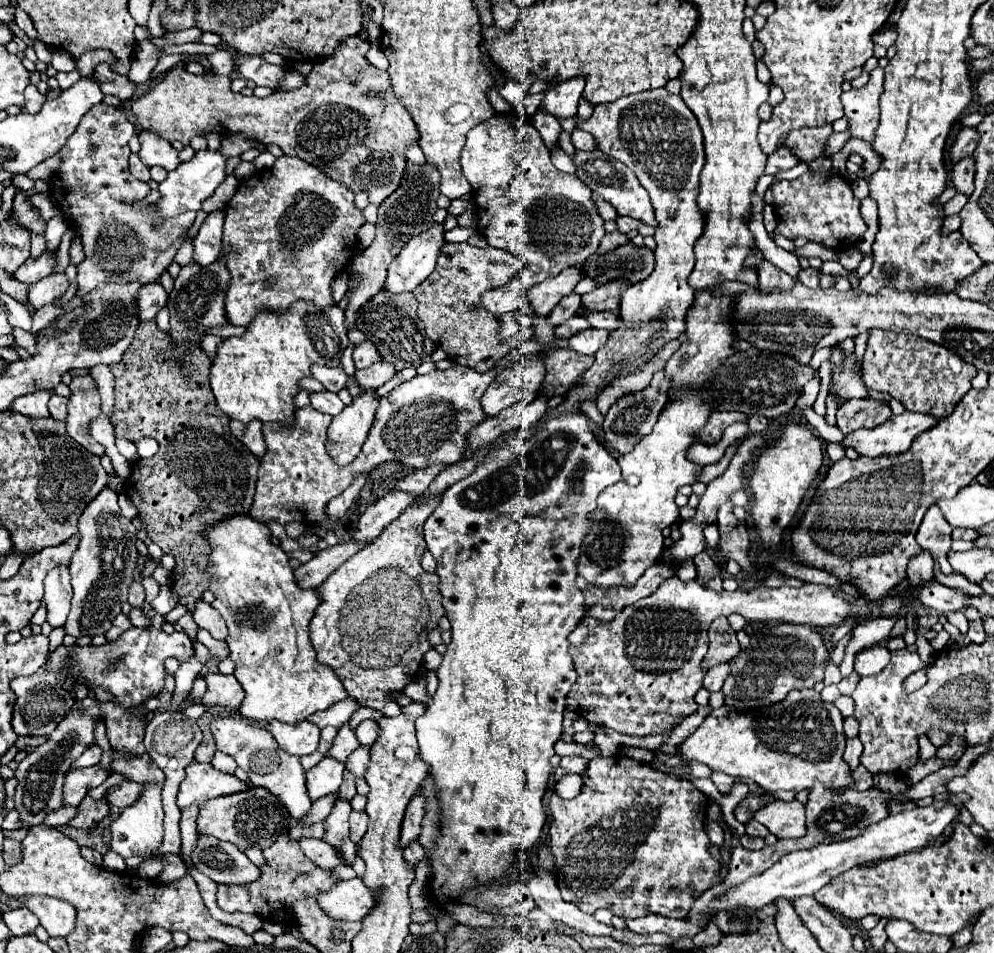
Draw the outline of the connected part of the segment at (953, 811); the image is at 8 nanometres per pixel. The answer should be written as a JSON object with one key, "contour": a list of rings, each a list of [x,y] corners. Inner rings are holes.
{"contour":[[[967,793],[949,795],[947,803],[935,801],[929,807],[921,807],[921,809],[915,807],[911,811],[889,815],[887,819],[883,819],[875,825],[869,825],[869,829],[865,829],[863,833],[859,833],[857,837],[853,837],[849,841],[837,841],[837,843],[829,843],[829,845],[817,845],[817,847],[805,849],[805,851],[787,853],[781,857],[781,861],[777,861],[765,873],[729,889],[725,895],[721,895],[717,901],[713,901],[713,905],[709,909],[715,909],[715,911],[721,911],[721,909],[731,911],[731,909],[739,909],[739,907],[761,909],[763,905],[775,901],[777,897],[797,899],[803,895],[815,895],[831,879],[835,879],[837,875],[841,875],[853,867],[869,865],[879,859],[895,857],[895,855],[909,853],[909,851],[917,851],[917,849],[925,847],[929,841],[935,841],[943,833],[943,829],[947,825],[951,825],[955,821],[955,817],[959,817],[959,811],[967,799],[969,799]]]}

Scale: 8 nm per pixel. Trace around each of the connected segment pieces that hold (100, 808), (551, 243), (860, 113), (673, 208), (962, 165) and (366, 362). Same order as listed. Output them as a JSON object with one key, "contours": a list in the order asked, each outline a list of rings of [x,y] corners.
{"contours":[[[[87,795],[77,807],[77,815],[67,825],[75,829],[91,831],[109,815],[109,807],[111,805],[107,803],[107,799],[93,799]]],[[[495,113],[491,119],[479,123],[467,133],[467,143],[461,151],[461,167],[463,175],[473,187],[473,203],[475,203],[475,213],[477,213],[477,231],[487,239],[491,247],[507,249],[521,257],[525,261],[525,267],[521,273],[517,273],[505,287],[491,289],[483,293],[483,305],[489,311],[523,311],[529,315],[531,325],[533,325],[533,337],[537,343],[541,343],[541,353],[547,353],[553,349],[555,337],[555,325],[551,319],[541,317],[527,301],[527,291],[547,277],[559,275],[563,269],[571,265],[585,263],[593,253],[597,253],[599,241],[605,235],[605,221],[595,209],[595,201],[591,199],[593,191],[583,185],[583,181],[577,181],[577,177],[559,171],[553,167],[549,149],[541,141],[541,135],[537,129],[533,129],[531,121],[515,115],[515,113]]],[[[877,67],[870,72],[868,83],[860,89],[851,89],[841,95],[845,117],[849,119],[851,137],[873,141],[880,116],[879,100],[884,91],[885,71]]],[[[659,87],[659,89],[641,91],[637,95],[619,97],[613,103],[595,105],[595,111],[589,119],[585,119],[585,121],[577,119],[577,129],[591,133],[603,153],[611,155],[613,159],[623,161],[637,175],[639,183],[647,189],[647,193],[651,197],[651,203],[655,209],[655,219],[659,223],[655,229],[655,235],[653,235],[657,241],[655,269],[647,279],[635,283],[633,287],[629,287],[623,293],[619,311],[627,323],[649,321],[655,317],[667,319],[667,327],[665,327],[665,333],[661,335],[661,341],[655,341],[651,345],[653,353],[657,353],[667,341],[677,339],[685,331],[685,313],[687,313],[689,305],[693,303],[693,289],[689,287],[687,279],[689,279],[689,273],[693,271],[693,265],[695,265],[693,245],[703,233],[703,215],[695,203],[697,193],[699,193],[699,173],[701,173],[703,163],[705,163],[701,127],[693,115],[693,111],[689,111],[689,107],[685,105],[685,101],[679,95],[671,95],[665,87]]],[[[971,155],[955,163],[951,181],[959,193],[967,193],[967,195],[973,193],[973,177],[975,177],[975,159]]],[[[363,341],[359,345],[355,345],[355,351],[353,351],[353,361],[355,361],[355,369],[363,369],[363,367],[369,367],[373,363],[377,363],[381,359],[381,355],[377,353],[375,345],[371,341]]]]}

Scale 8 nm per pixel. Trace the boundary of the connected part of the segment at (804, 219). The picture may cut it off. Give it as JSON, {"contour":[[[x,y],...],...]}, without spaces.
{"contour":[[[809,171],[795,181],[777,181],[769,187],[769,191],[773,195],[773,207],[779,219],[775,231],[769,233],[769,237],[807,237],[809,241],[823,243],[829,249],[837,249],[855,245],[867,229],[859,213],[861,203],[853,197],[849,181],[835,173]]]}

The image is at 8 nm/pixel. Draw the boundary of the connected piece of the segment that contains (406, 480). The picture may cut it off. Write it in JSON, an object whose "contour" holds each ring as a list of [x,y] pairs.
{"contour":[[[433,465],[433,467],[429,467],[429,469],[415,469],[415,471],[409,473],[407,477],[403,477],[403,479],[395,485],[395,489],[409,491],[409,493],[413,493],[413,497],[417,499],[417,493],[423,493],[443,467],[445,467],[445,465]]]}

